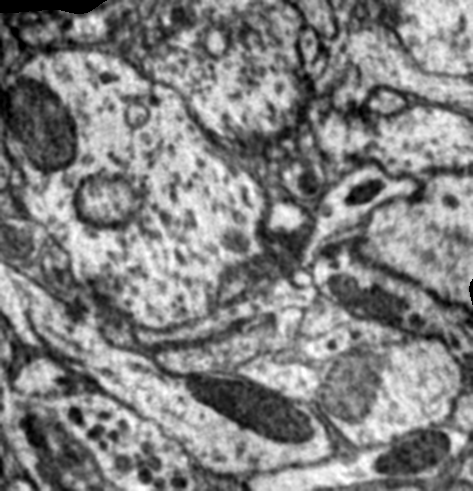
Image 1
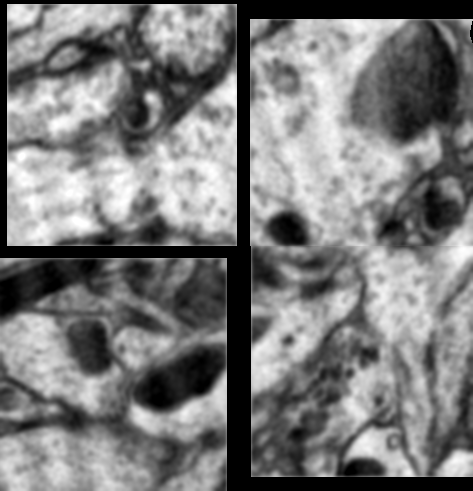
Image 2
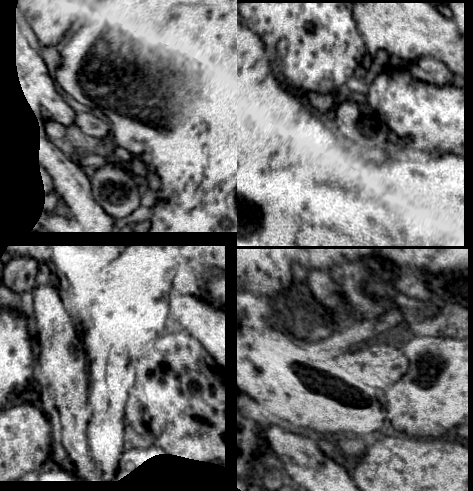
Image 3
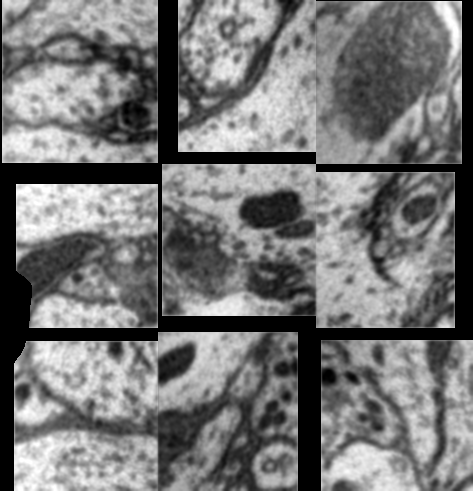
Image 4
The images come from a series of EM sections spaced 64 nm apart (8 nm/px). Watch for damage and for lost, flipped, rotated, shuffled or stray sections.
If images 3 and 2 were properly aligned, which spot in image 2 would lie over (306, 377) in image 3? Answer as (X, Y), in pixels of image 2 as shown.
(206, 371)

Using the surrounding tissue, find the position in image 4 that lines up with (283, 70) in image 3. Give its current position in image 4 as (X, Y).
(248, 72)

